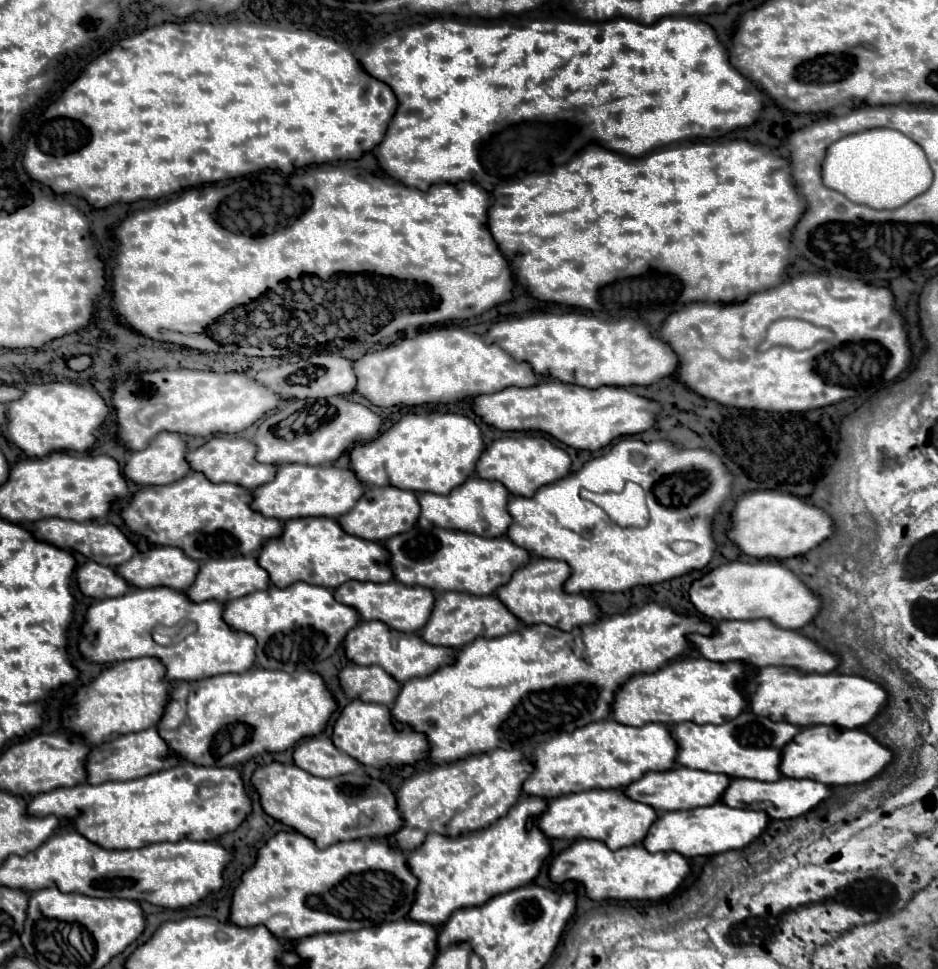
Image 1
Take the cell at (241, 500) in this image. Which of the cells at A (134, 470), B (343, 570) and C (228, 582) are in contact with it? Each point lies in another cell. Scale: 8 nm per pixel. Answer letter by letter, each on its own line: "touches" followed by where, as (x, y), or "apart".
A: touches (167, 483)
B: touches (269, 539)
C: touches (228, 557)

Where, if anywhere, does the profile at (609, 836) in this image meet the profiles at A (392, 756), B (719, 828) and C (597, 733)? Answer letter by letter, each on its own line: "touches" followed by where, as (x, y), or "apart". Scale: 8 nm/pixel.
A: apart
B: touches (649, 827)
C: touches (584, 790)

